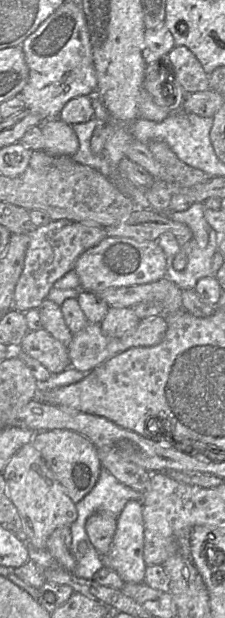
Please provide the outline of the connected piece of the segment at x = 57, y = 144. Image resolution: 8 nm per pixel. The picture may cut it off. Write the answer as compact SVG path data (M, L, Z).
M59 117L49 119L41 125L46 152L56 156L73 156L78 148L79 141L72 126Z

